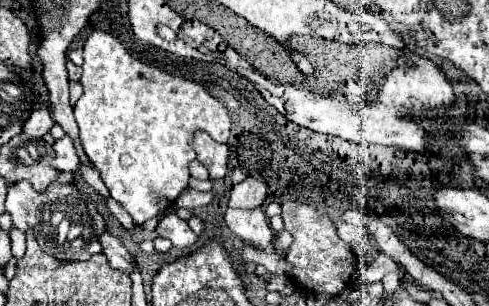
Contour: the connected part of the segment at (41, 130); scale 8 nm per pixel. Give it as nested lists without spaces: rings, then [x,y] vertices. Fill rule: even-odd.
[[[42,106],[38,110],[32,110],[32,114],[28,116],[28,120],[22,126],[22,132],[28,134],[30,138],[42,138],[50,128],[52,128],[52,116],[50,116],[50,108]]]

